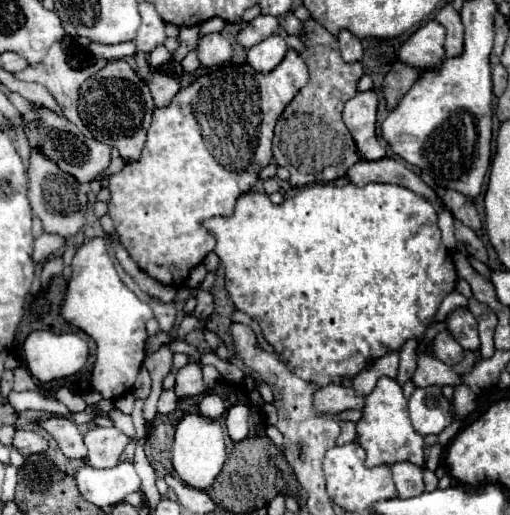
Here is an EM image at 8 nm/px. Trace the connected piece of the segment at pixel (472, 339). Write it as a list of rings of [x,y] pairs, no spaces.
[[[458,308],[446,316],[448,332],[456,338],[456,342],[464,350],[478,350],[480,338],[478,338],[478,326],[476,318],[470,314],[468,308]]]

